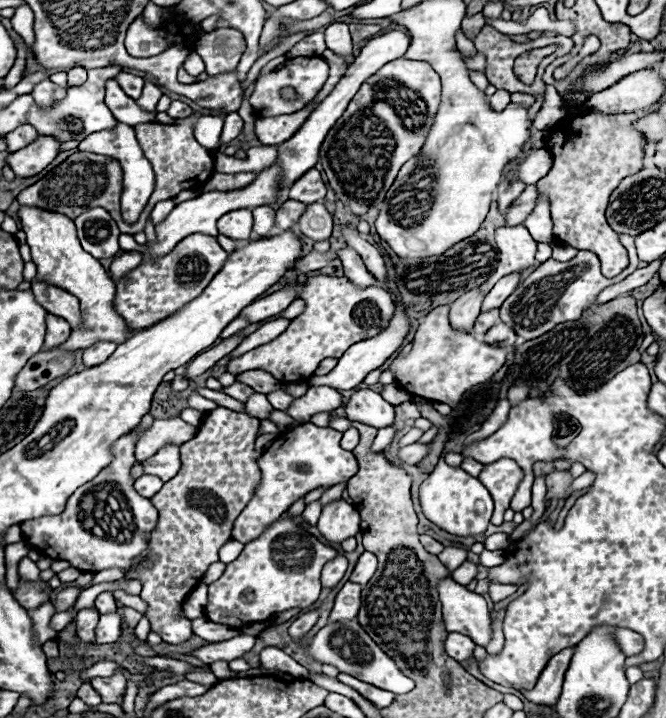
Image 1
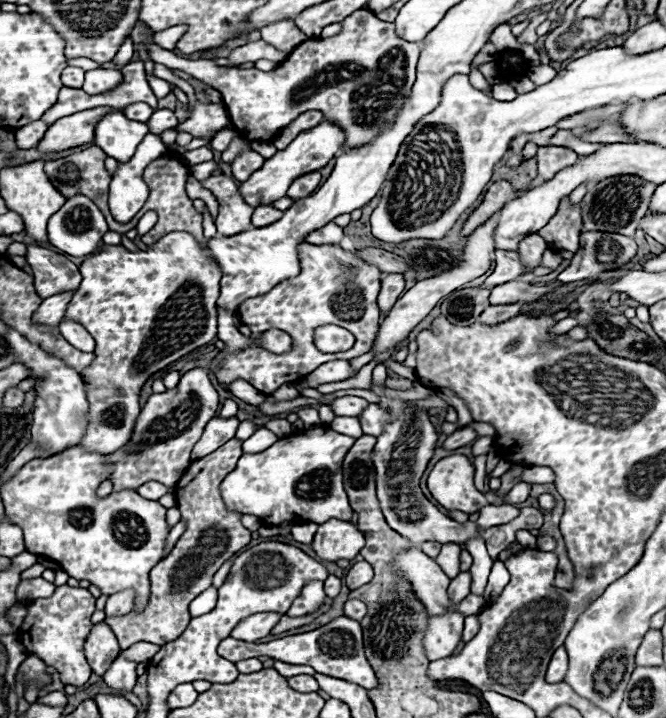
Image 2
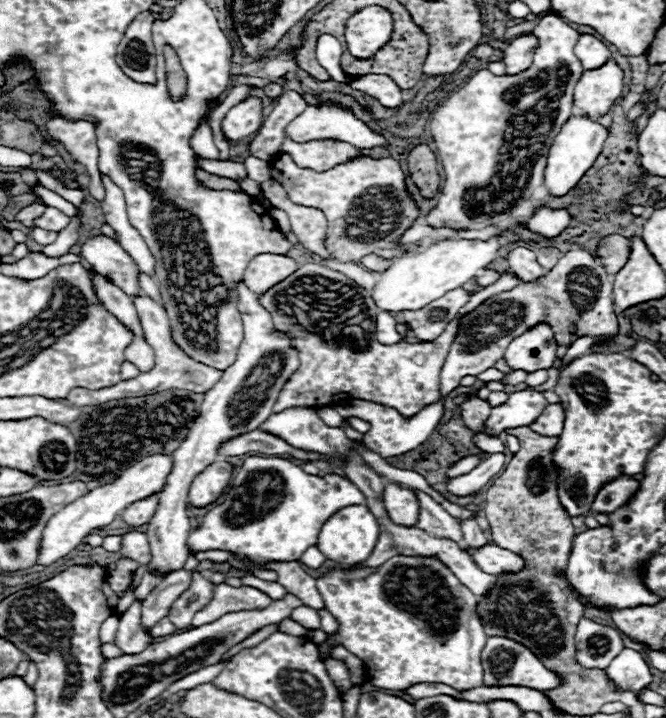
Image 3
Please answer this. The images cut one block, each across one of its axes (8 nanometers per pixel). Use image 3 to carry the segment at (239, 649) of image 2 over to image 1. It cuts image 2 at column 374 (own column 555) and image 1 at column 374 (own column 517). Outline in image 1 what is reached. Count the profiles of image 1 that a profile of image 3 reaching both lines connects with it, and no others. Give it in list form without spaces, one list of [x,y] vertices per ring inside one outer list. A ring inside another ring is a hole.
[[[356,620],[326,624],[312,640],[308,640],[306,654],[310,654],[314,660],[322,664],[334,664],[340,672],[346,672],[354,678],[360,678],[362,682],[374,684],[394,694],[406,694],[414,688],[414,680],[408,678],[386,652],[382,652],[382,648],[362,630],[362,626]]]

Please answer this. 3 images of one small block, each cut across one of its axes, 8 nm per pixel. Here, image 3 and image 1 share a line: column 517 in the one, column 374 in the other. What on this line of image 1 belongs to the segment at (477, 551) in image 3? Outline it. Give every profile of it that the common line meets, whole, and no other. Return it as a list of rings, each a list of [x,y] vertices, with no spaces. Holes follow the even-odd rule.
[[[364,552],[356,562],[356,568],[354,568],[352,576],[350,576],[350,582],[366,584],[372,578],[374,570],[376,570],[376,562],[378,562],[378,558],[372,552]]]

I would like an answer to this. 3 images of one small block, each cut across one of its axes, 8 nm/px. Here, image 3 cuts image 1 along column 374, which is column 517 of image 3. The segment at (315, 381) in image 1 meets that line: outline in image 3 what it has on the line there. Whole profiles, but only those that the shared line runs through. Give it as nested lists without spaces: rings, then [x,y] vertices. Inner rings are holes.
[[[540,322],[514,338],[506,348],[506,362],[512,370],[536,372],[542,368],[552,368],[556,360],[556,340],[554,332],[546,322]]]

